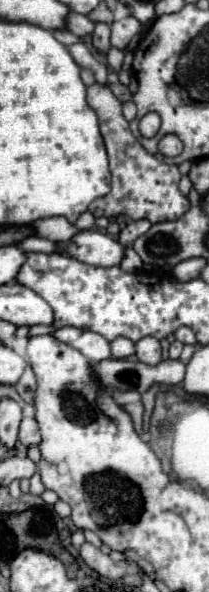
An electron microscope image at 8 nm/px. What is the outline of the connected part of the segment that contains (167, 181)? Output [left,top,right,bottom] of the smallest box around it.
[87,83,191,223]

